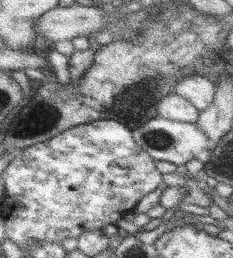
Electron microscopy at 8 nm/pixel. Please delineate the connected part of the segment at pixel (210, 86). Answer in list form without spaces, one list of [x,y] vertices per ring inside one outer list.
[[[190,75],[179,79],[175,85],[174,94],[184,97],[188,103],[192,103],[198,111],[204,111],[212,104],[215,92],[215,84],[207,77]]]

